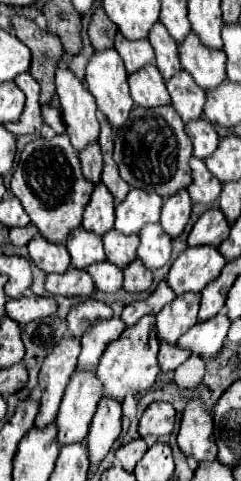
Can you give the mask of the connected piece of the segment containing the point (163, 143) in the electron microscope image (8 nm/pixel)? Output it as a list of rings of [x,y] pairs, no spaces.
[[[162,105],[160,109],[134,107],[128,121],[116,129],[114,161],[118,163],[120,177],[130,187],[154,191],[164,199],[192,183],[188,167],[190,155],[192,143],[184,131],[180,115],[172,109],[172,105]]]

